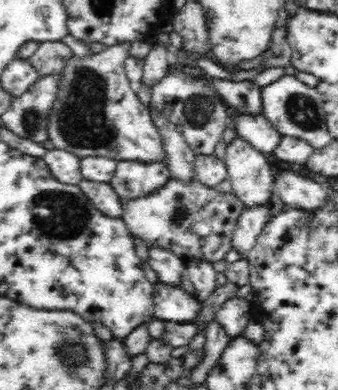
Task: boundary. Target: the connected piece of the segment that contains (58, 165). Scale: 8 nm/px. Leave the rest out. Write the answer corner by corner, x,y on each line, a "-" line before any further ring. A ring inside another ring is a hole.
55,146
44,154
43,159
47,161
53,175
63,182
78,184
83,178
81,157
75,151

